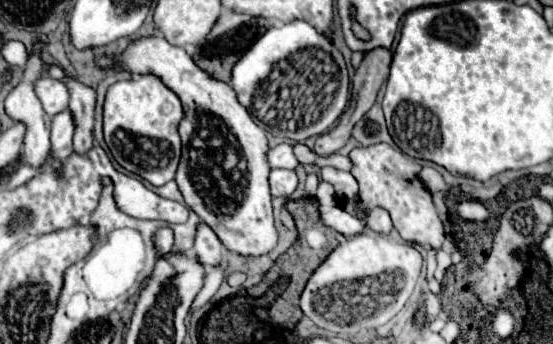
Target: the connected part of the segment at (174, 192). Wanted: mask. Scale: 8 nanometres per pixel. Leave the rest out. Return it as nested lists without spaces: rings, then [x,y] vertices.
[[[170,180],[166,186],[160,186],[160,188],[154,188],[154,186],[150,186],[150,184],[146,184],[150,190],[154,190],[158,196],[162,196],[162,198],[168,198],[168,200],[176,200],[176,202],[184,202],[184,198],[182,198],[182,194],[180,194],[180,190],[178,190],[178,186],[176,186],[176,182],[174,180]]]

